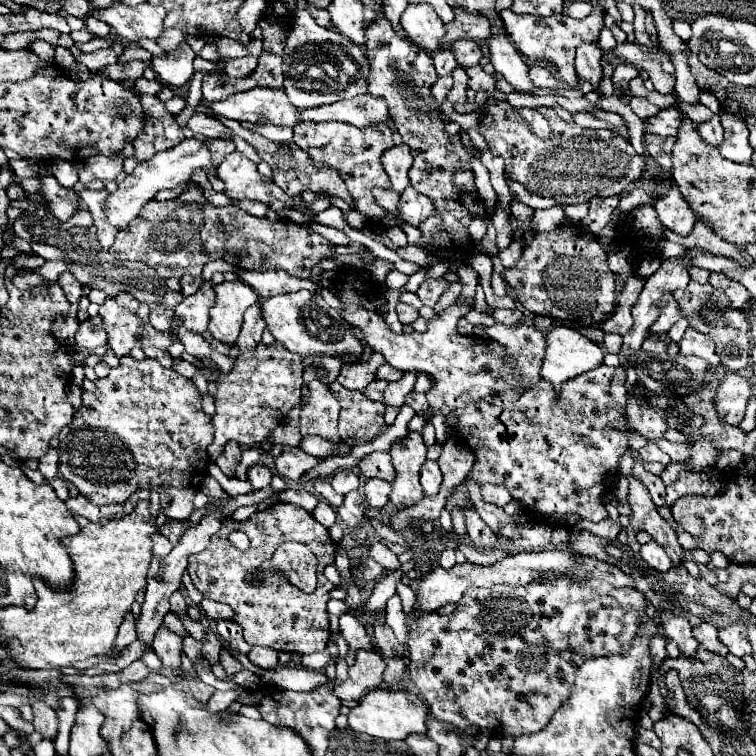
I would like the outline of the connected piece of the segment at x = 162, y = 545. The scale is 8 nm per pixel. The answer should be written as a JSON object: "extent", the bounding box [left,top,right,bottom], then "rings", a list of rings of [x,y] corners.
{"extent":[152,533,172,555],"rings":[[[156,533],[156,535],[152,535],[152,549],[154,549],[154,553],[156,555],[168,555],[168,551],[172,549],[172,543],[164,537],[164,535],[160,535],[160,533]]]}

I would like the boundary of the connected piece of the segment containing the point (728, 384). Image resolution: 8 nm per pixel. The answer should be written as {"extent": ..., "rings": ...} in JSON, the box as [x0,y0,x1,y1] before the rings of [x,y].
{"extent":[714,373,750,425],"rings":[[[730,373],[720,383],[714,405],[718,417],[728,425],[738,425],[744,419],[744,411],[750,399],[750,385],[744,377]]]}

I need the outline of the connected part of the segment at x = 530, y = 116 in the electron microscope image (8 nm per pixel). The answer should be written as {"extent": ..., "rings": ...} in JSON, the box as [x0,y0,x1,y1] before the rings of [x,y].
{"extent":[520,109,550,137],"rings":[[[520,109],[520,115],[524,117],[524,121],[528,121],[528,125],[532,127],[534,133],[538,133],[540,137],[546,137],[550,133],[550,127],[548,127],[548,121],[540,115],[540,113],[534,113],[534,109]]]}

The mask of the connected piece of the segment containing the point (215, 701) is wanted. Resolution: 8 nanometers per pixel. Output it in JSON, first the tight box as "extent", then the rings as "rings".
{"extent":[206,691,238,713],"rings":[[[216,691],[216,693],[208,699],[206,709],[208,709],[210,713],[224,713],[224,711],[230,707],[230,703],[236,701],[236,697],[238,697],[238,693],[232,693],[232,691]]]}

